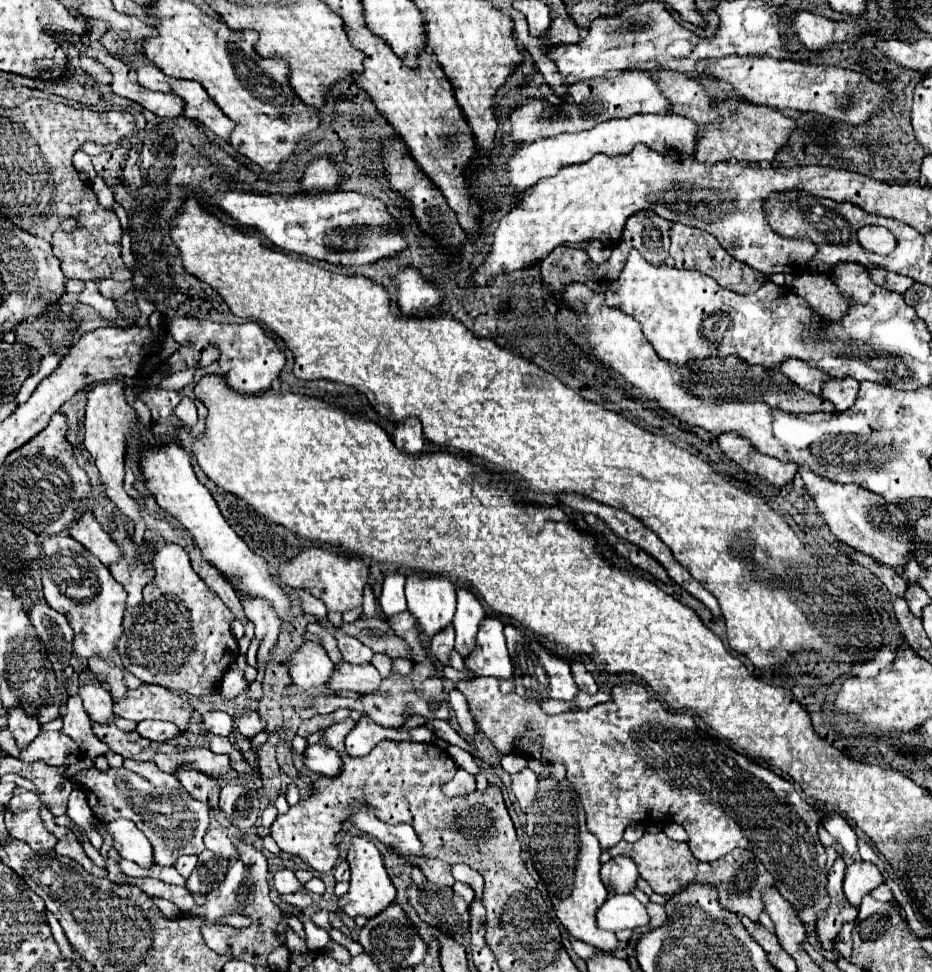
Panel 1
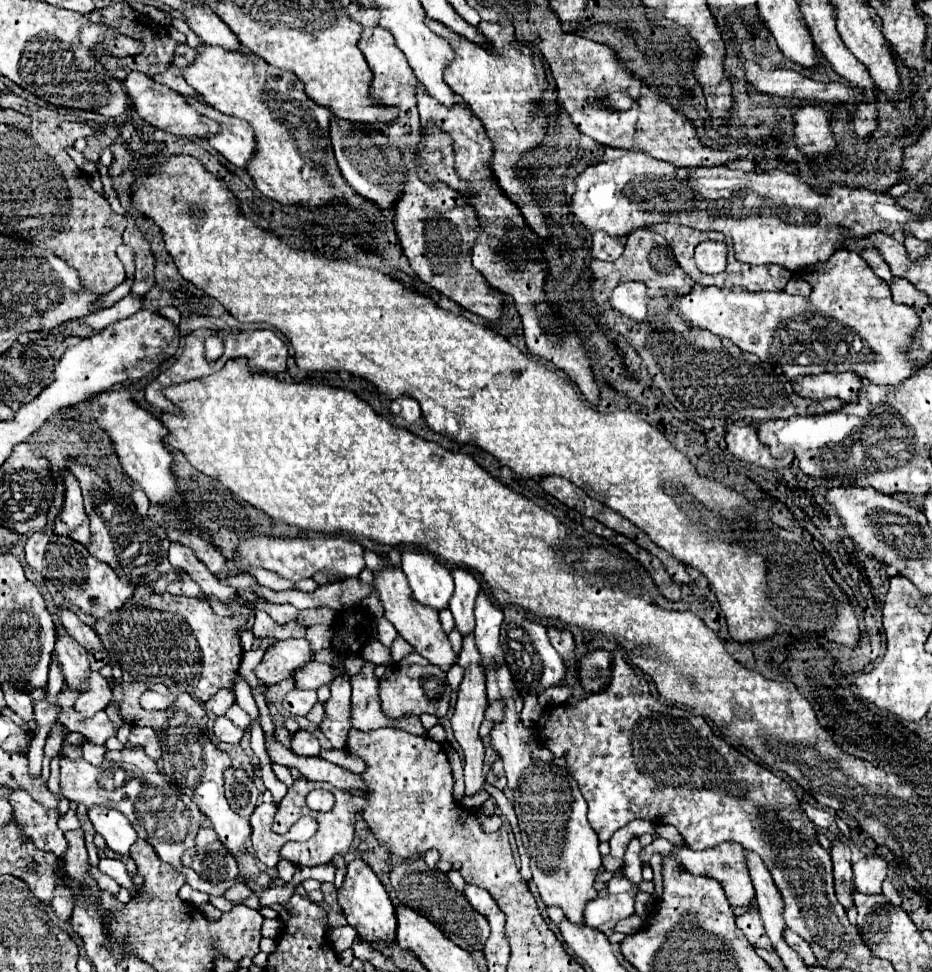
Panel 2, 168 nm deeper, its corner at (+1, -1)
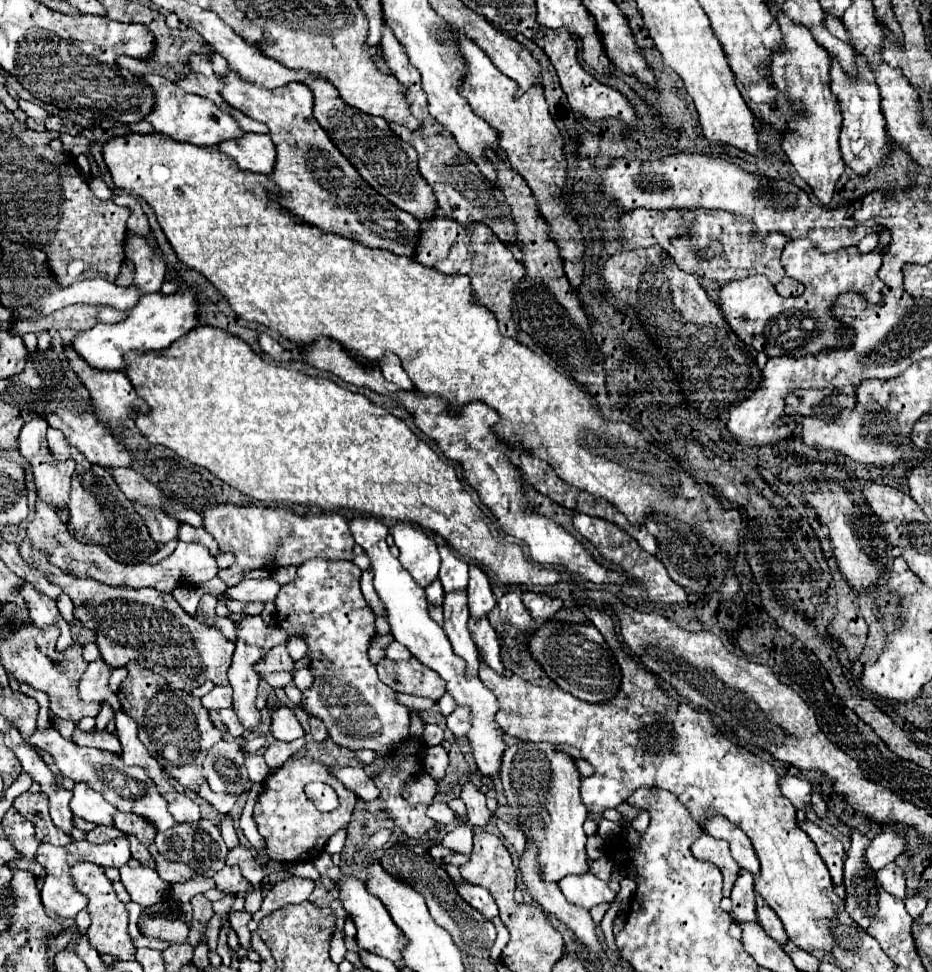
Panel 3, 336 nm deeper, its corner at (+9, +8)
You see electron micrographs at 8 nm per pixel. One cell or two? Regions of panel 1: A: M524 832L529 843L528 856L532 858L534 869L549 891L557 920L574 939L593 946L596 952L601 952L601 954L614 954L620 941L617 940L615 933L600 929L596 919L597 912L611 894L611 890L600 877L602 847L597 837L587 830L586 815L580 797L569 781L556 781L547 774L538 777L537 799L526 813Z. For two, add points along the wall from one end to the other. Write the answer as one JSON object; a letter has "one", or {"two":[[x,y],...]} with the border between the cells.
{"A":"one"}

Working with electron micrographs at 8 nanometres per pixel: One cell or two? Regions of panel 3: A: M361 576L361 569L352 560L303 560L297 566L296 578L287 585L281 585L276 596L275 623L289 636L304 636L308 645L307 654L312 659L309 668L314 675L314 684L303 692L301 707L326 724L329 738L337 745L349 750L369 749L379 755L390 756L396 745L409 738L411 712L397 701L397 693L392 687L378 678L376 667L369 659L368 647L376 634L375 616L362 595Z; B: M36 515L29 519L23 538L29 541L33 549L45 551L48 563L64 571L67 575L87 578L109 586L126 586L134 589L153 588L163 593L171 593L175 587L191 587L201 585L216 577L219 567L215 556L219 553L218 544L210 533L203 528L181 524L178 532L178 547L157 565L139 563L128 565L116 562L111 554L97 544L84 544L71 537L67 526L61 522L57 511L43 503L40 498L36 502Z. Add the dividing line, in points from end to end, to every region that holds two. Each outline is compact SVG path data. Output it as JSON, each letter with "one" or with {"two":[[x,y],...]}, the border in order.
{"A":"one","B":{"two":[[178,540],[203,544],[214,556]]}}

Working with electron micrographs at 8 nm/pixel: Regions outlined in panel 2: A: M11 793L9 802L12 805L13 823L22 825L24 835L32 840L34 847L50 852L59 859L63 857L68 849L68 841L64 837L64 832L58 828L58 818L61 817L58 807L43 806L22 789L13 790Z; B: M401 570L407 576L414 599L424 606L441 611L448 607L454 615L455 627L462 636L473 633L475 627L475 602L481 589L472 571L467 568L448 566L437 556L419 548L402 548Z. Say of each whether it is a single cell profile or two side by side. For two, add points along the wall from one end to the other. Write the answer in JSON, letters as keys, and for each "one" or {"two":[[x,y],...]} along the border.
{"A":"one","B":{"two":[[450,566],[449,573],[454,587],[447,606]]}}

